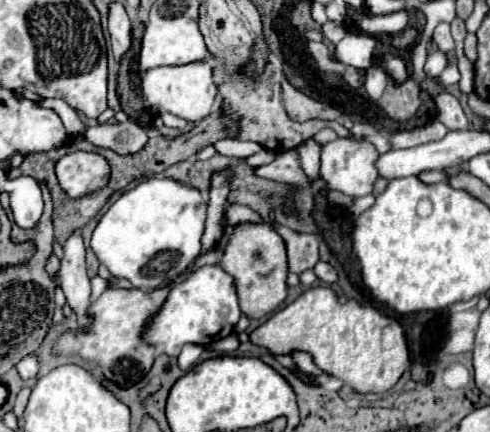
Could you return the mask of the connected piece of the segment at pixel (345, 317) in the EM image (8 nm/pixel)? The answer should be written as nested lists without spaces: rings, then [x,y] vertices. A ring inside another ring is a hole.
[[[311,288],[311,290],[303,292],[295,302],[291,302],[283,310],[275,312],[265,324],[255,328],[249,334],[249,340],[255,346],[265,348],[271,356],[283,356],[283,354],[291,356],[293,350],[311,354],[317,368],[343,380],[357,394],[371,394],[371,392],[379,394],[379,392],[391,390],[395,386],[395,382],[401,378],[401,374],[411,366],[407,342],[405,342],[403,328],[399,322],[383,316],[373,306],[359,306],[359,302],[355,302],[355,300],[339,302],[337,294],[331,288]]]

